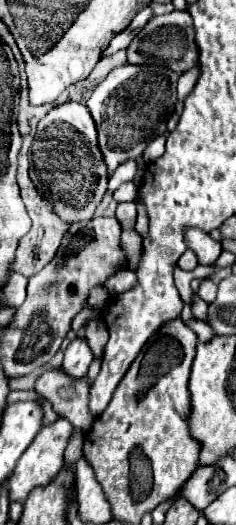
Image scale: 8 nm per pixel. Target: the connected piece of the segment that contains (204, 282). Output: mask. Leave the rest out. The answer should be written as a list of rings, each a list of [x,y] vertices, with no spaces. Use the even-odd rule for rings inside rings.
[[[202,278],[200,280],[200,288],[198,288],[198,296],[202,300],[206,300],[208,304],[216,300],[216,284],[210,278]]]

